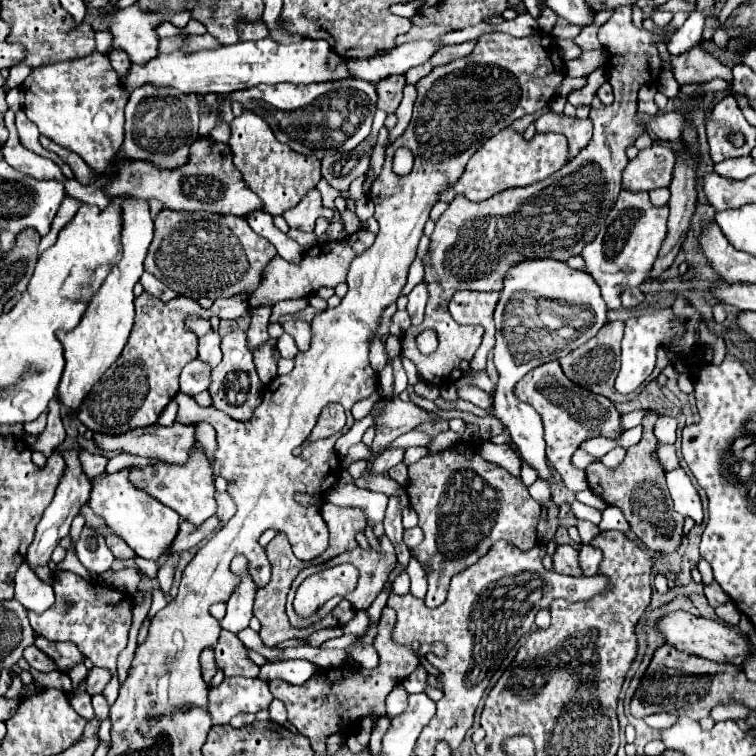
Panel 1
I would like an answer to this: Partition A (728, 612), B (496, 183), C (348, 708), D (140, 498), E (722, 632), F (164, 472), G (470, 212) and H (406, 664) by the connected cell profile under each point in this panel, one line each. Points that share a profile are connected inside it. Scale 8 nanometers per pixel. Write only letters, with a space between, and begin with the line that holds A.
A
B
C H
D
E
F
G

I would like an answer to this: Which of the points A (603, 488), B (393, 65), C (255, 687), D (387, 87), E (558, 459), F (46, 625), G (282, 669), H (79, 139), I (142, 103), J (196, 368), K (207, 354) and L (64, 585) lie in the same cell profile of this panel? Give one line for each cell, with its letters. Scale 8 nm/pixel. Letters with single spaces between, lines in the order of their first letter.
A
B
C
D
E
F L
G
H
I
J
K

